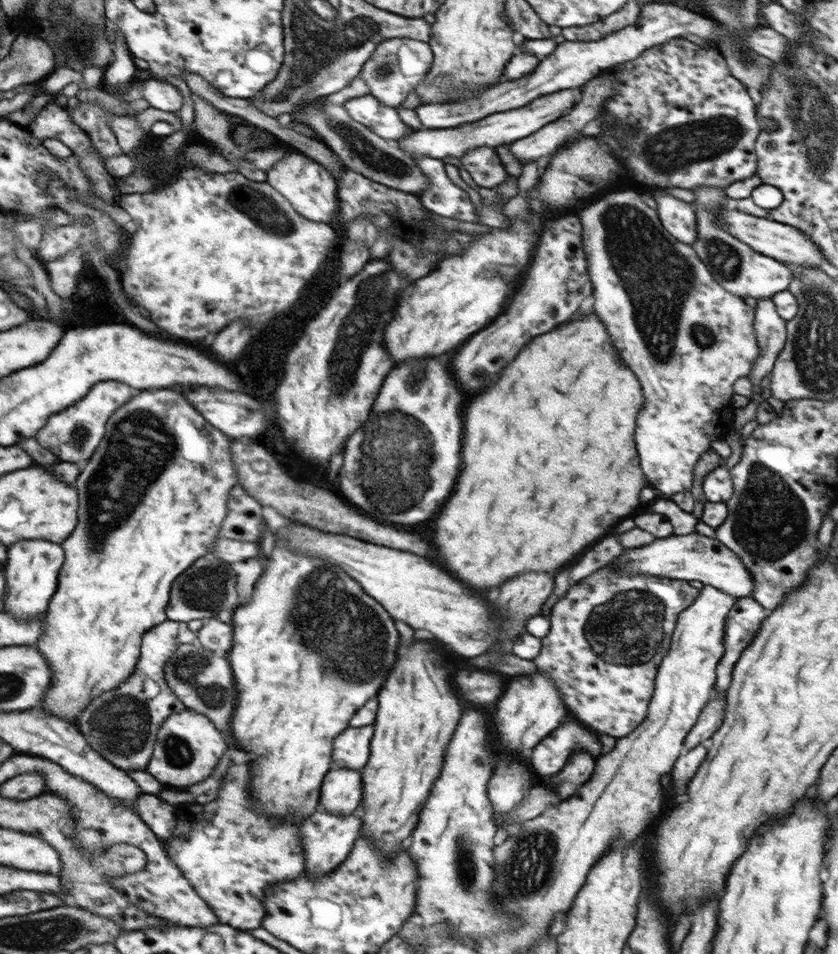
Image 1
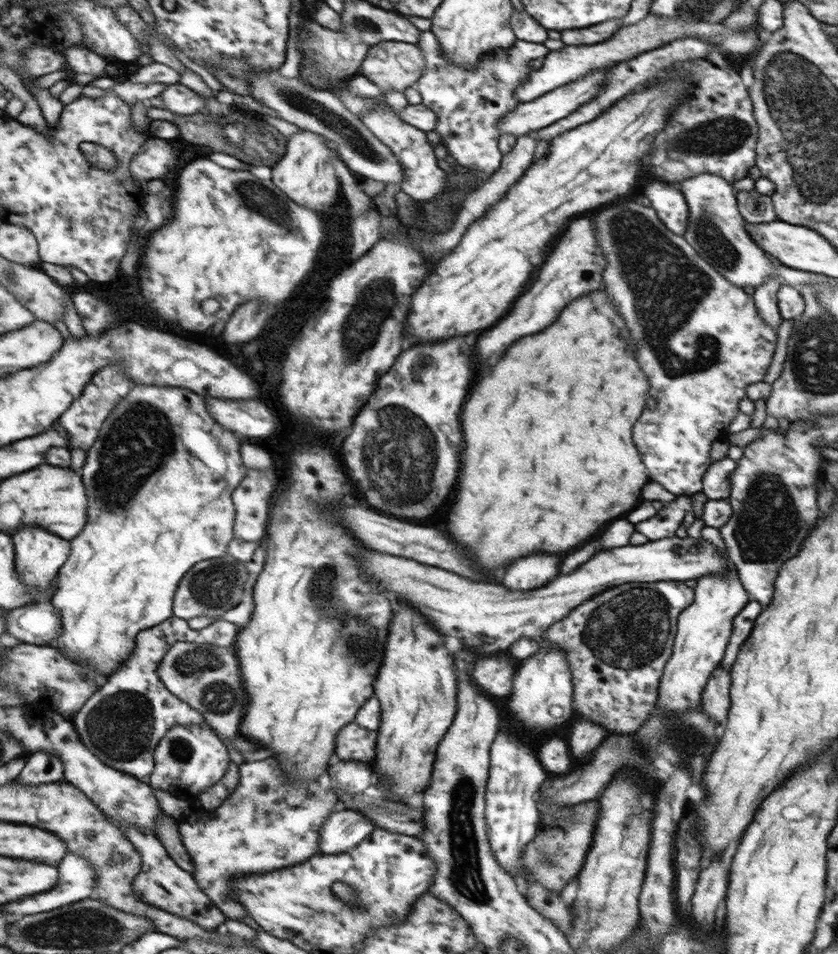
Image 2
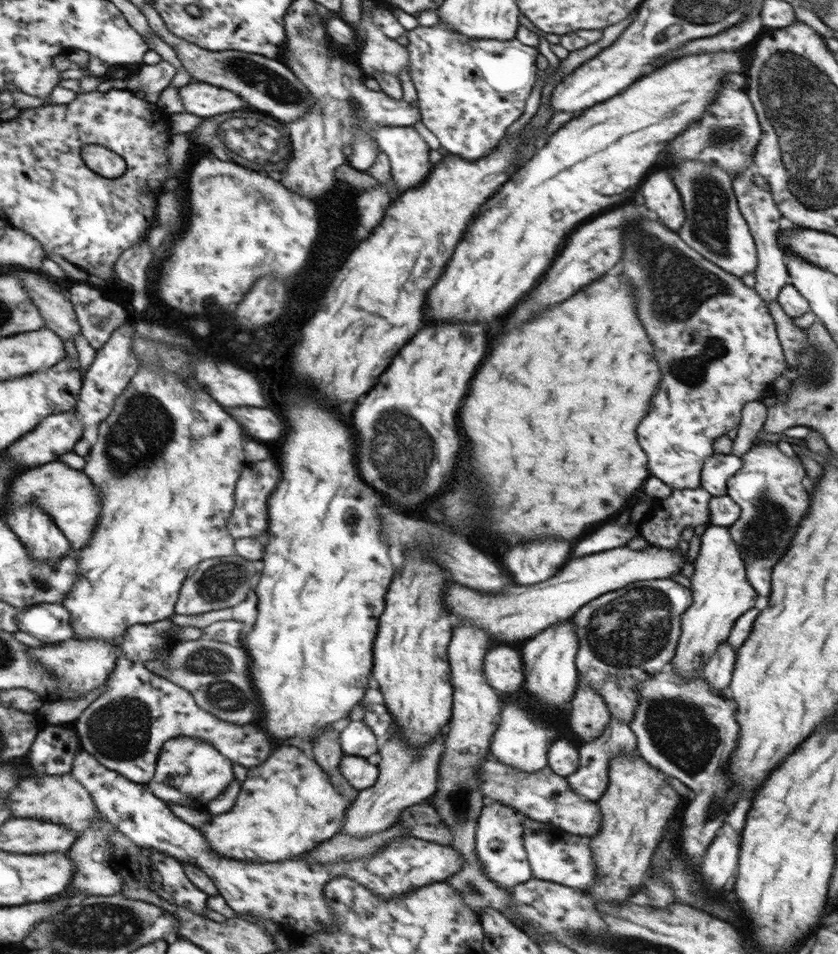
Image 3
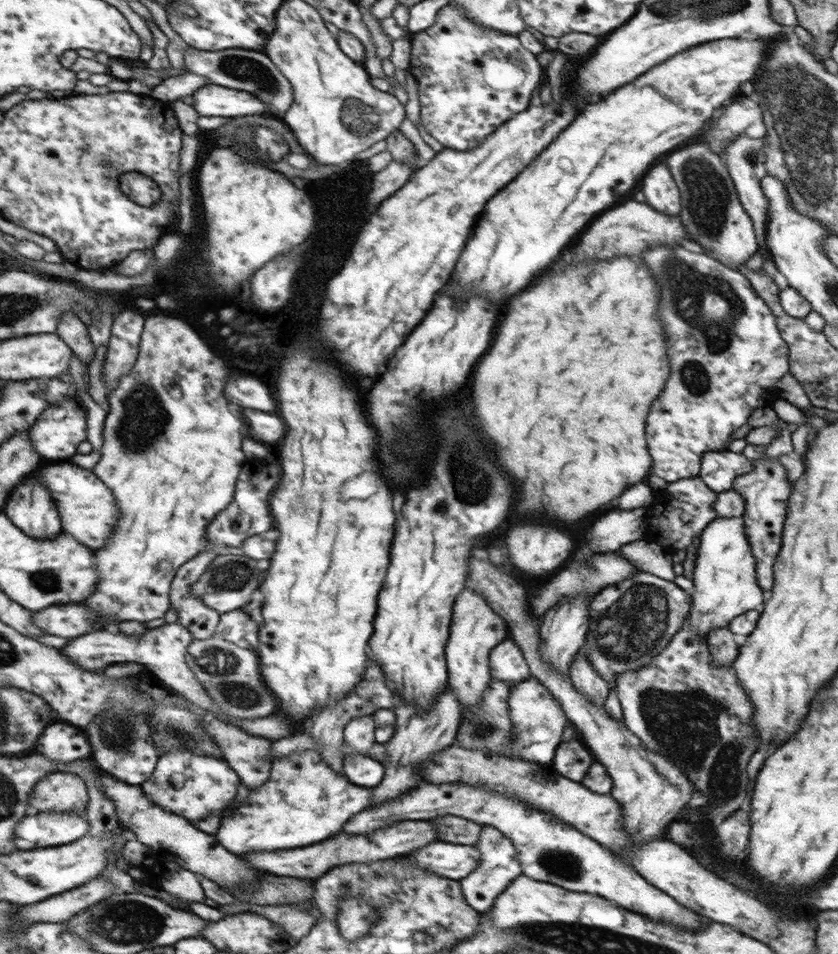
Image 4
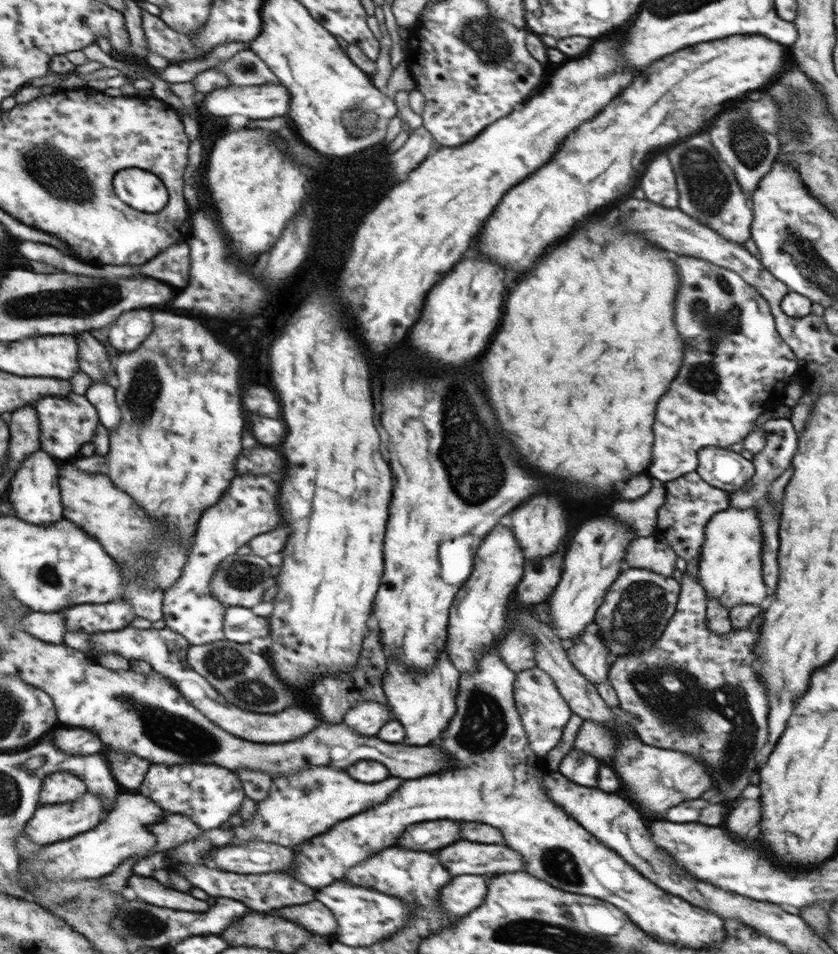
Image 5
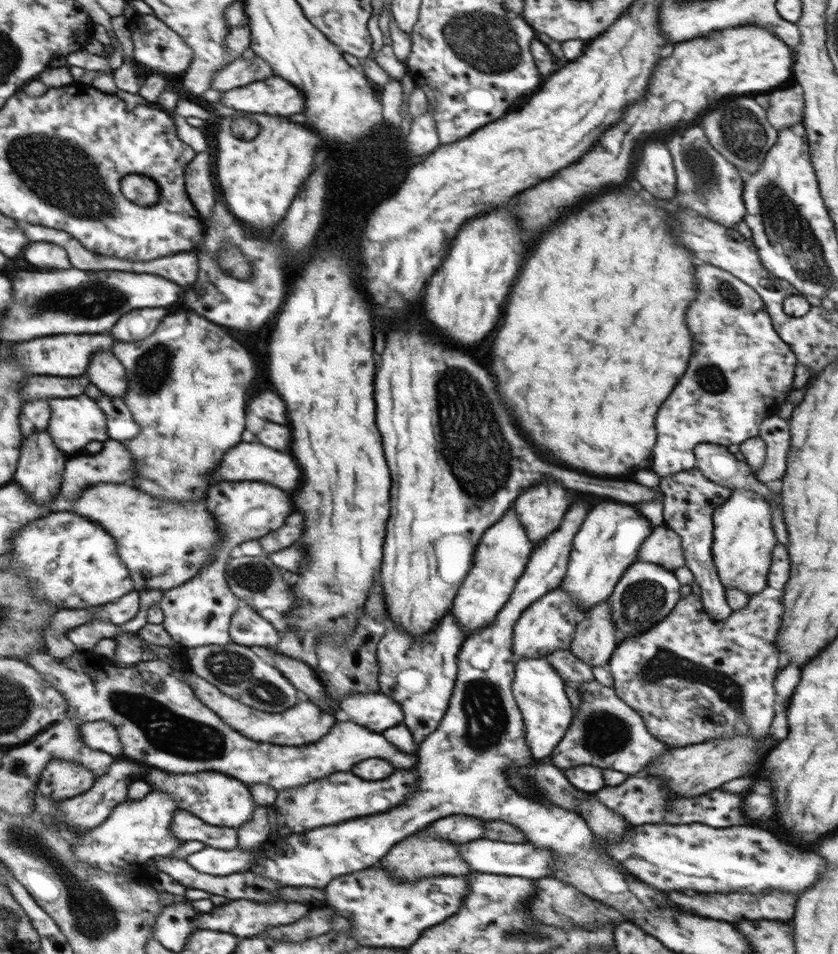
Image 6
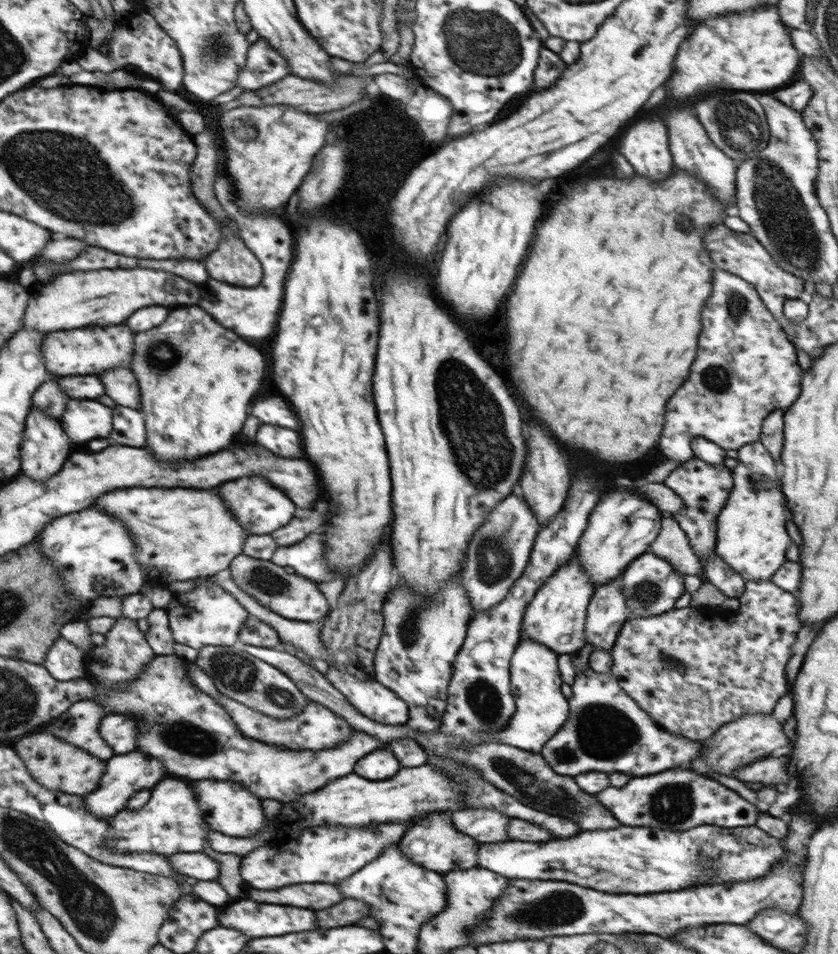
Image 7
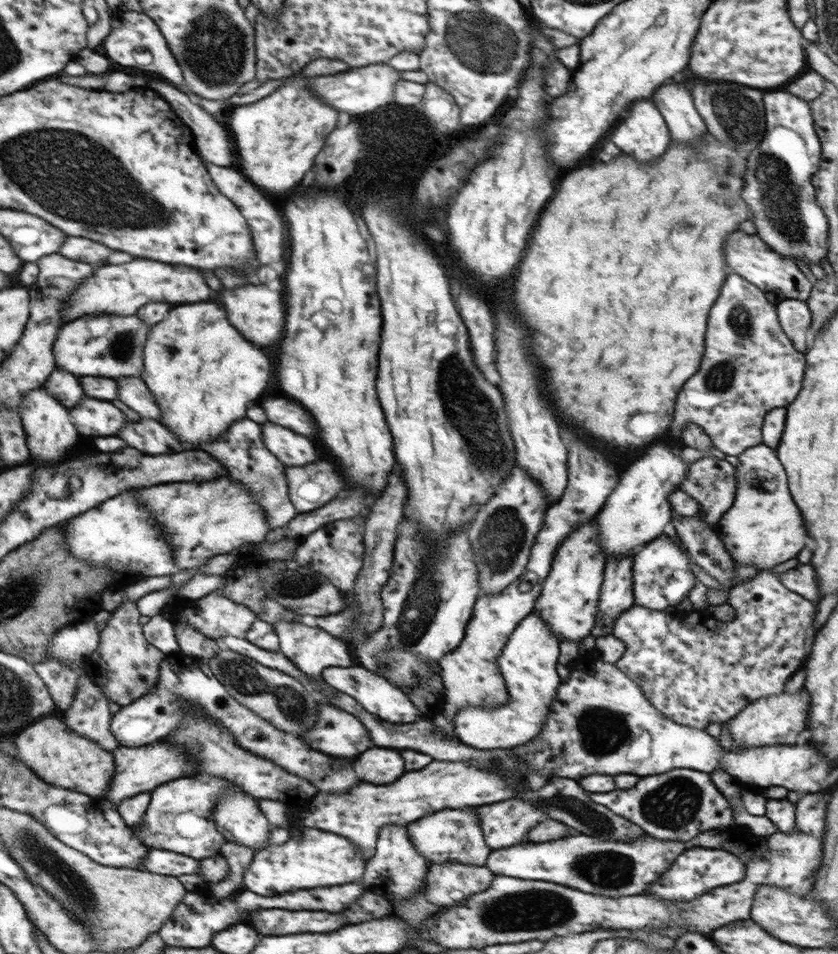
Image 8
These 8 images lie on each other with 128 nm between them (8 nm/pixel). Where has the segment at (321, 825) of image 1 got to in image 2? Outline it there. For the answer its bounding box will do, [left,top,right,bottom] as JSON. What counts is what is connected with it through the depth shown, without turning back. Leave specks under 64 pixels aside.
[319,806,378,855]

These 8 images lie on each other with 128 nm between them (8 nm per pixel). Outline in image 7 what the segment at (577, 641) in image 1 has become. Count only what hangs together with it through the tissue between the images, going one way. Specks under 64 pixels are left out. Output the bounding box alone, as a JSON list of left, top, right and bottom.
[622,551,686,620]

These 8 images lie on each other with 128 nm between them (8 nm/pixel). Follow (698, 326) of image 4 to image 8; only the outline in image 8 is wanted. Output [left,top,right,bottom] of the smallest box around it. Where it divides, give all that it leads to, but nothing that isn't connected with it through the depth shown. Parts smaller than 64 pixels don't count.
[665,272,808,456]

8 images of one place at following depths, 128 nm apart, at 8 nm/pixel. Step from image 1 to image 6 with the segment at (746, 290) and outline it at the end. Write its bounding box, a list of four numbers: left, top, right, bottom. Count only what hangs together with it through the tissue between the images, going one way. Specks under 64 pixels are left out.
[666,126,746,228]

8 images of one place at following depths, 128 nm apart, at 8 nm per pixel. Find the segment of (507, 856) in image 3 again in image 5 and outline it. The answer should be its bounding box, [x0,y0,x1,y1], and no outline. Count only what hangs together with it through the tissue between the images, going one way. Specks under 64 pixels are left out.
[437,875,492,917]

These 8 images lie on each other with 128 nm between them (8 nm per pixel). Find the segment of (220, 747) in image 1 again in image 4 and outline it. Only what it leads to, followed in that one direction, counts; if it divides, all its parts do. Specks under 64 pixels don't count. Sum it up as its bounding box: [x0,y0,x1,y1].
[141,748,240,824]

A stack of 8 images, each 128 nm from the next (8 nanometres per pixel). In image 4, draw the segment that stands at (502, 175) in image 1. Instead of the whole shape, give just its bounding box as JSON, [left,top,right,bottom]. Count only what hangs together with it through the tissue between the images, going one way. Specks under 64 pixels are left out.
[410,3,545,152]

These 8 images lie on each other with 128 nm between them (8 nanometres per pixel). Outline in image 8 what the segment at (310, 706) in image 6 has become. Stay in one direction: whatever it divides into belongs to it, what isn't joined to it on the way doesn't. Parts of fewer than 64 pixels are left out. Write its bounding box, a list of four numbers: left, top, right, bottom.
[299,703,370,760]

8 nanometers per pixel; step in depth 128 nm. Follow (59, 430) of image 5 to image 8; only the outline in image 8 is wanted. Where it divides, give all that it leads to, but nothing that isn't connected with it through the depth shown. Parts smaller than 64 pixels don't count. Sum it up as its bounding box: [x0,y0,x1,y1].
[72,397,126,442]

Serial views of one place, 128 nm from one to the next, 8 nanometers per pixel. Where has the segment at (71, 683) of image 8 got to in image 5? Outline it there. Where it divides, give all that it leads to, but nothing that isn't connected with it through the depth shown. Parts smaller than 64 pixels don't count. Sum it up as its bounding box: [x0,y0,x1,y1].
[20,610,68,645]

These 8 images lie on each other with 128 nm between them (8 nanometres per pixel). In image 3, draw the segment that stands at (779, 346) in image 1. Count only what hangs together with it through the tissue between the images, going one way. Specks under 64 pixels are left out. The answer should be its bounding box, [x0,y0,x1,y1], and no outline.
[733,167,791,308]

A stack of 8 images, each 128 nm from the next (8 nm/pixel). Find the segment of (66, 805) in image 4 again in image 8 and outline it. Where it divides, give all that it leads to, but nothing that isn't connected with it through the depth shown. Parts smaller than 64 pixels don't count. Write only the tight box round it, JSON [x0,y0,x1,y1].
[15,715,118,799]

